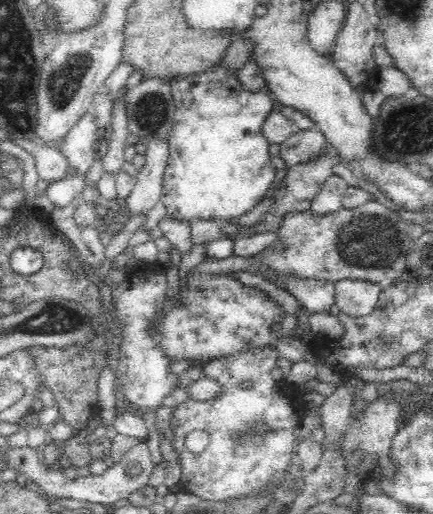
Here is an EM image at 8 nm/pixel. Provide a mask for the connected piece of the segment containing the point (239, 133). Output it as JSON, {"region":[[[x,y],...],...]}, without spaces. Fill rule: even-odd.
{"region":[[[218,63],[198,73],[176,76],[170,79],[170,83],[176,109],[168,133],[170,140],[170,157],[168,157],[168,165],[166,165],[166,171],[164,171],[160,201],[165,205],[168,216],[182,221],[191,218],[200,218],[202,220],[215,222],[216,218],[221,219],[221,221],[238,219],[238,217],[252,210],[263,197],[268,196],[268,193],[273,189],[273,185],[275,184],[274,176],[277,169],[275,169],[272,162],[270,162],[270,149],[268,148],[271,143],[262,133],[262,125],[266,121],[267,115],[273,112],[274,97],[272,97],[272,93],[266,85],[259,88],[258,91],[253,91],[245,87],[241,81],[241,77],[238,76],[238,70],[226,66],[224,63]]]}

